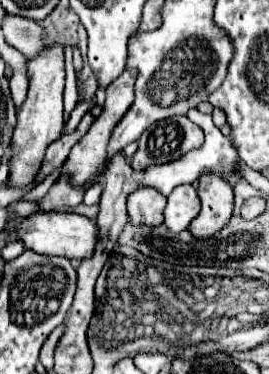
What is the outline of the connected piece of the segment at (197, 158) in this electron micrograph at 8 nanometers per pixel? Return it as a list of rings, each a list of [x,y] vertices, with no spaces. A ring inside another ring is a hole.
[[[190,110],[186,115],[192,122],[198,126],[202,126],[202,130],[204,130],[204,134],[206,134],[206,142],[204,142],[200,148],[194,148],[192,152],[186,152],[186,154],[180,156],[178,160],[172,160],[172,162],[168,162],[168,164],[154,164],[154,166],[144,168],[144,172],[142,172],[144,178],[142,178],[140,186],[156,188],[160,194],[168,196],[168,194],[172,192],[172,188],[176,188],[178,184],[198,182],[200,176],[206,176],[206,174],[222,176],[222,178],[226,178],[226,180],[238,178],[238,162],[240,162],[240,156],[236,156],[236,148],[232,148],[230,136],[224,136],[224,134],[220,132],[220,128],[214,126],[210,114],[200,114],[198,110]]]

